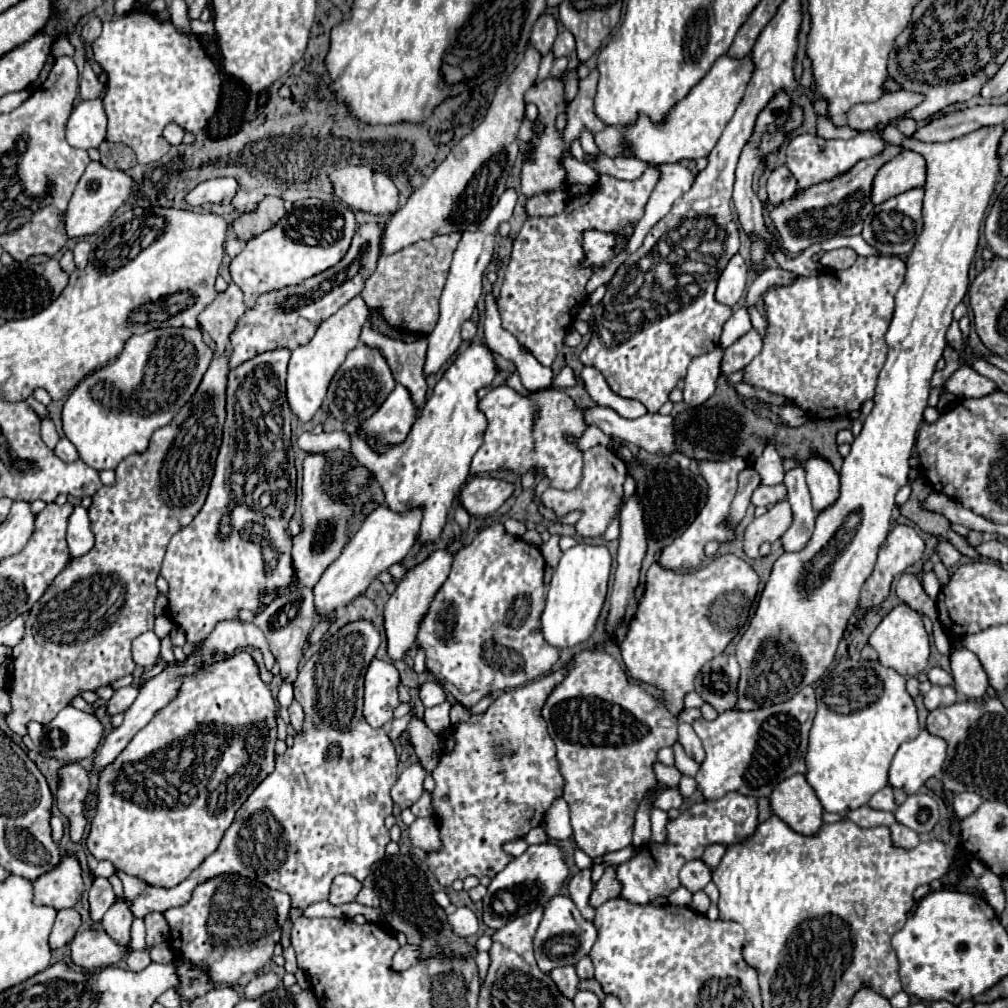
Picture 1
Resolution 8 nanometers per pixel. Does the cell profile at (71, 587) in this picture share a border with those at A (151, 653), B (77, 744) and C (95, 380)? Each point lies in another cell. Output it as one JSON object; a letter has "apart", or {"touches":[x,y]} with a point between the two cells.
{"A":{"touches":[132,642]},"B":{"touches":[56,715]},"C":{"touches":[170,420]}}

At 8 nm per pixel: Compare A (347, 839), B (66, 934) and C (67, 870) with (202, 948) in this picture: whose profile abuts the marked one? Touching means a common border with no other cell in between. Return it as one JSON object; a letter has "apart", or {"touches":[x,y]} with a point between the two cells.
{"A":{"touches":[233,873]},"B":"apart","C":"apart"}

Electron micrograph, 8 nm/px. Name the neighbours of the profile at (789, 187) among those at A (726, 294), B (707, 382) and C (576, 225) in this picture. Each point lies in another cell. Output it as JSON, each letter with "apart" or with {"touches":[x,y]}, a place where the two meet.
{"A":"apart","B":"apart","C":"apart"}

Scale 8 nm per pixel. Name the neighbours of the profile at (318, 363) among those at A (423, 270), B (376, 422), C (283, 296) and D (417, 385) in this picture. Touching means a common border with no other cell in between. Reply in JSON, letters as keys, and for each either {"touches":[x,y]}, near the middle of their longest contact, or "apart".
{"A":{"touches":[365,303]},"B":"apart","C":{"touches":[323,321]},"D":{"touches":[362,330]}}

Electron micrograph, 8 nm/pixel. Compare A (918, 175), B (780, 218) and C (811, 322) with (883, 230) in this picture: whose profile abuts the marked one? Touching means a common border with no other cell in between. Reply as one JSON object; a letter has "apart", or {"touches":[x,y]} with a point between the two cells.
{"A":{"touches":[898,194]},"B":{"touches":[864,219]},"C":{"touches":[891,255]}}

